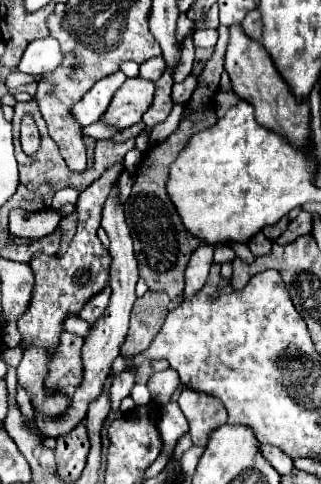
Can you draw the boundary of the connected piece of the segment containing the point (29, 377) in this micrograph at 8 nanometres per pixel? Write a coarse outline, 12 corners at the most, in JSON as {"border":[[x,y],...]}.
{"border":[[123,165],[79,193],[63,255],[37,253],[17,385],[61,417],[69,395],[45,387],[69,315],[109,285],[101,205]]}

